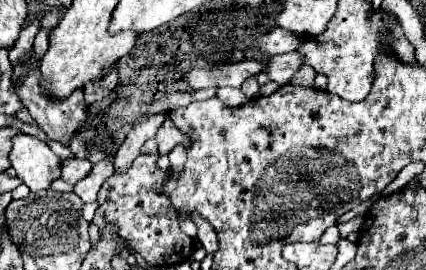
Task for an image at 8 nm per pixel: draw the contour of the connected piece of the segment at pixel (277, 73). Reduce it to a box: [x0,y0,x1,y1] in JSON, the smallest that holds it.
[262,51,302,85]

